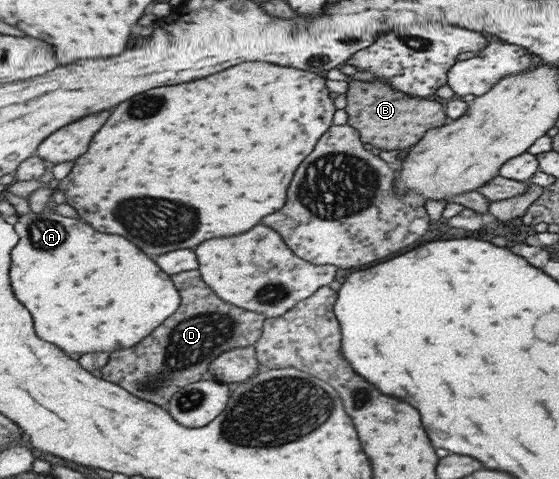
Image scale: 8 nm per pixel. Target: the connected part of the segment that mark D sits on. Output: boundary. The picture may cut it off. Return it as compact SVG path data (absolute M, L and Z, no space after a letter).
M200 270L179 272L172 275L182 296L179 310L163 325L145 338L141 346L119 350L111 356L109 364L101 370L103 378L115 382L138 398L145 398L159 406L169 406L171 398L184 386L197 383L211 363L224 352L257 344L264 333L265 314L243 310L225 302L204 281Z

